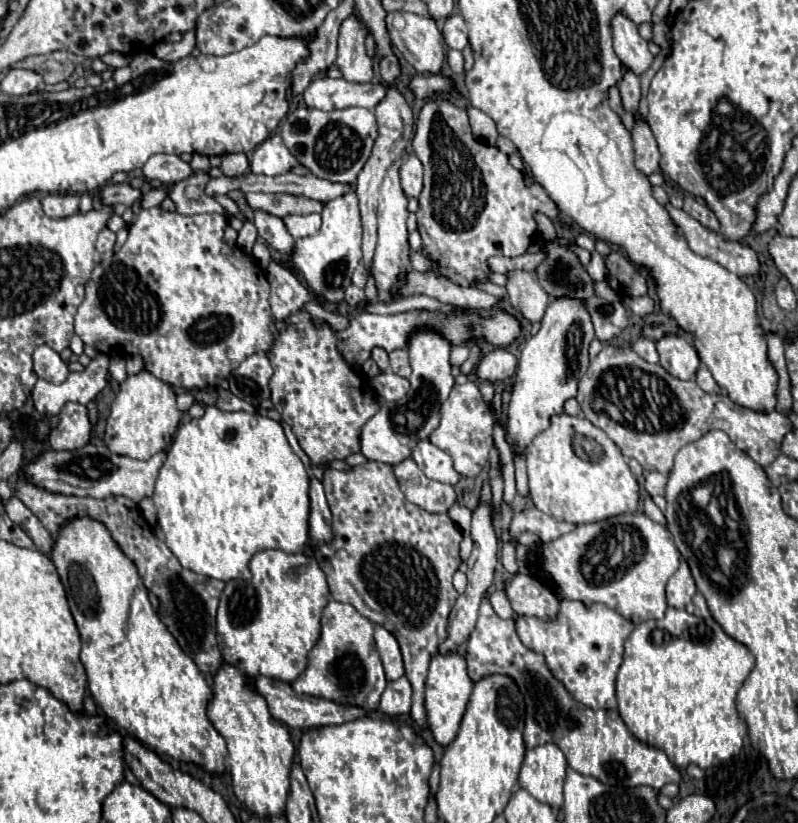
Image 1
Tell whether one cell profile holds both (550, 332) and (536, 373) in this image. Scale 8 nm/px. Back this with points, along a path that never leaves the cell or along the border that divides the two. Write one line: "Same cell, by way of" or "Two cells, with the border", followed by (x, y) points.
Same cell, by way of (544, 352)

